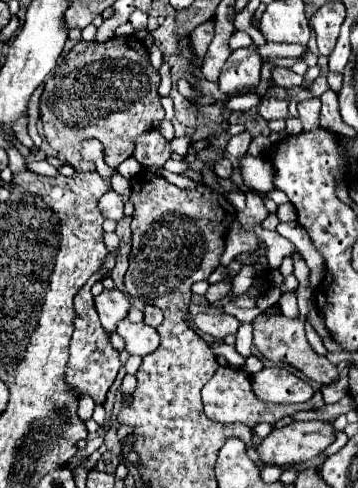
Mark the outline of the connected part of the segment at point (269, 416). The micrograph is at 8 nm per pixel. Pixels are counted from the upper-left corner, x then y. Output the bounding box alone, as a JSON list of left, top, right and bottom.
[203,365,325,427]

